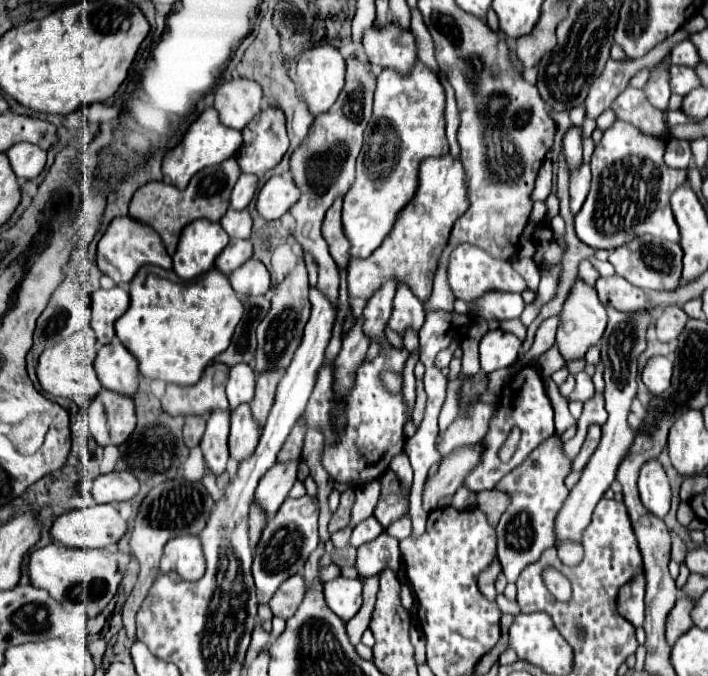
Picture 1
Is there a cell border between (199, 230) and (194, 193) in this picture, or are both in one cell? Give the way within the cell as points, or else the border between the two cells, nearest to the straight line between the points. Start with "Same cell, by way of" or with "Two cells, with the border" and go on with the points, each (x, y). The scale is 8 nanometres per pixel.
Two cells, with the border (172, 257), (175, 255), (183, 228), (186, 228), (186, 225), (198, 219), (219, 222)

